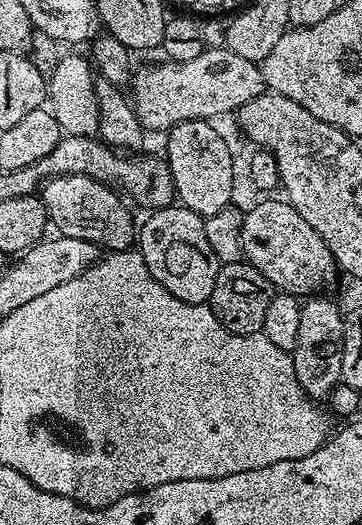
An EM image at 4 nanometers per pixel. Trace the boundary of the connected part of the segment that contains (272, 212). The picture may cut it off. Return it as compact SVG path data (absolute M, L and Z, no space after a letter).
M262 199L259 205L254 205L249 210L245 210L242 218L242 251L245 260L268 279L275 290L283 293L290 293L299 299L309 298L311 295L318 295L323 292L325 285L330 285L334 281L336 266L332 251L328 251L328 243L312 231L312 226L300 216L300 211L296 211L285 199L270 201L274 199Z

